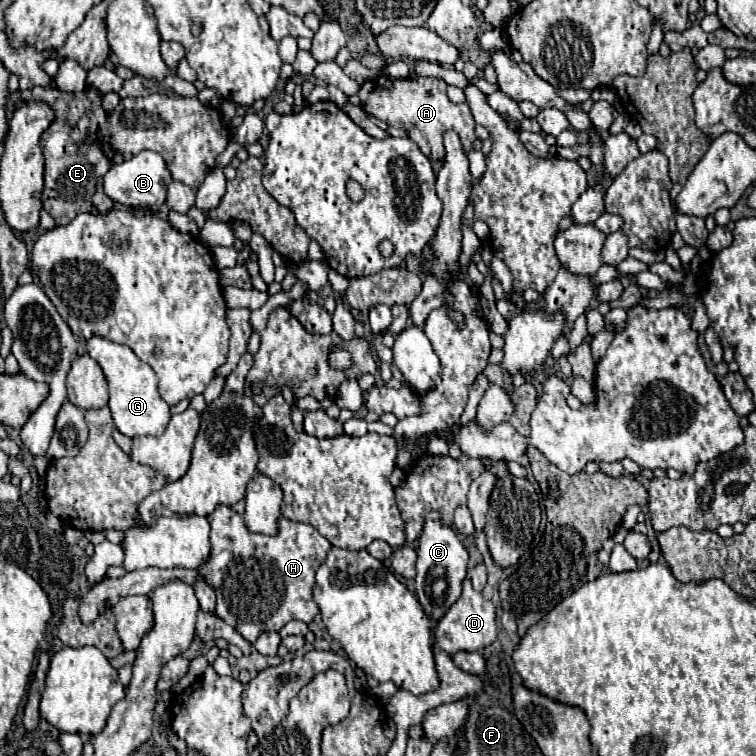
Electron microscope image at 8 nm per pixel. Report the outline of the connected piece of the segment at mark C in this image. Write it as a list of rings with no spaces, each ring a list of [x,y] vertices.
[[[428,514],[416,552],[418,552],[418,562],[416,562],[418,574],[414,578],[414,590],[428,618],[438,622],[462,594],[462,580],[466,578],[468,552],[462,540],[458,538],[456,530],[440,522],[440,514]]]

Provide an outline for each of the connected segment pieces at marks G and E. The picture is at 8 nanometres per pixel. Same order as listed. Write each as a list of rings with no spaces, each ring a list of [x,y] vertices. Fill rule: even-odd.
[[[92,336],[86,342],[88,354],[100,364],[100,368],[104,370],[104,376],[108,380],[108,388],[110,388],[110,410],[112,410],[112,418],[116,428],[134,438],[134,436],[160,436],[166,428],[166,424],[170,422],[170,406],[162,400],[162,396],[158,394],[158,378],[156,372],[144,364],[128,346],[116,344],[108,338],[102,336]]]
[[[34,88],[34,100],[46,102],[56,118],[42,136],[42,150],[46,158],[44,174],[44,210],[58,222],[68,224],[80,212],[108,212],[114,202],[102,190],[102,178],[112,166],[110,158],[102,152],[100,130],[106,124],[106,112],[102,110],[102,94],[94,88],[84,92],[62,92],[58,88]],[[54,132],[64,132],[68,142],[62,142],[60,148],[46,148],[46,138]]]

